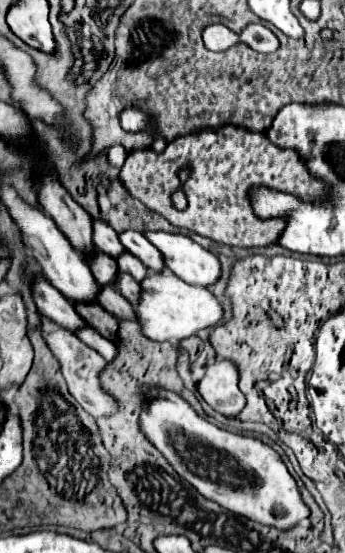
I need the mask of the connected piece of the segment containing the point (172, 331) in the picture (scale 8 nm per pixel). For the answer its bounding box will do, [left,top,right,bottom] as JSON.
[132,271,222,343]

